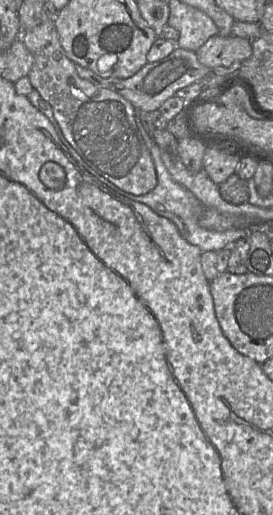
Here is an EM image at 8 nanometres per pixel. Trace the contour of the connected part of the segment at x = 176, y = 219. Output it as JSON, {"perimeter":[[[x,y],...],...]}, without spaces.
{"perimeter":[[[135,109],[135,122],[137,127],[141,133],[141,136],[144,140],[146,147],[148,148],[152,160],[155,165],[156,173],[157,173],[157,185],[156,187],[147,194],[144,195],[133,195],[127,193],[114,184],[112,184],[107,179],[99,176],[98,179],[103,181],[106,185],[108,185],[111,189],[114,189],[115,193],[122,195],[128,199],[133,201],[137,201],[139,203],[145,204],[150,207],[155,213],[158,215],[167,218],[171,222],[173,222],[181,236],[187,240],[190,244],[195,245],[201,249],[201,251],[217,251],[222,249],[229,249],[233,246],[233,244],[247,236],[247,230],[244,229],[230,229],[226,231],[213,231],[202,228],[199,226],[199,219],[205,209],[205,206],[197,199],[197,197],[191,193],[187,188],[175,182],[171,175],[169,174],[167,168],[160,157],[160,148],[155,143],[155,141],[148,135],[147,131],[144,129],[140,119],[138,118],[138,111]]]}

